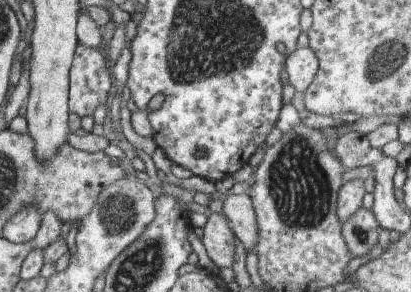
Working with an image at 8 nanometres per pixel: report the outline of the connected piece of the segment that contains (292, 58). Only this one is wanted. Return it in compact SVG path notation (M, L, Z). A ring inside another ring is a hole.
M296 47L285 60L286 78L296 92L304 92L318 68L316 56L308 47Z

